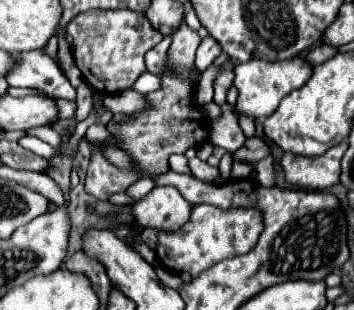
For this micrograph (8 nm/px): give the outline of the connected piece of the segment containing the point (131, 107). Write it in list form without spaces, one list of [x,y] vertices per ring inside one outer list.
[[[132,89],[107,94],[103,104],[114,114],[130,114],[148,107],[145,96]]]

